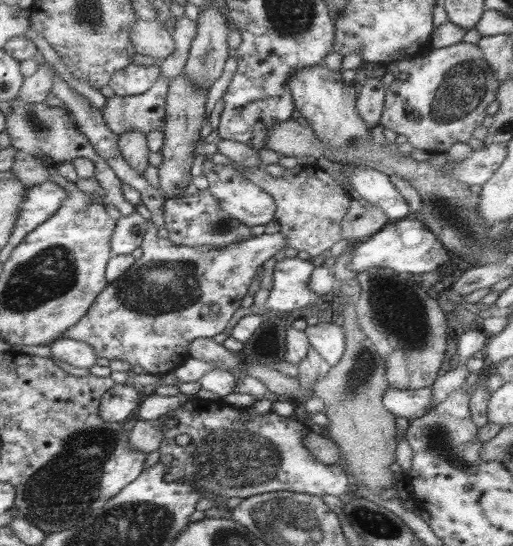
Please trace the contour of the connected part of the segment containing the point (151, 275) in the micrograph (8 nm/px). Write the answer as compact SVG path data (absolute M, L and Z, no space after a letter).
M151 222L143 234L140 248L142 255L100 291L87 311L62 337L88 343L97 357L127 361L130 366L139 365L146 373L162 375L173 371L178 365L190 360L188 343L197 338L211 338L223 332L232 313L240 306L243 295L255 270L277 251L286 247L284 235L262 233L249 239L231 243L227 247L187 247L175 245L167 238L157 237L157 228Z

